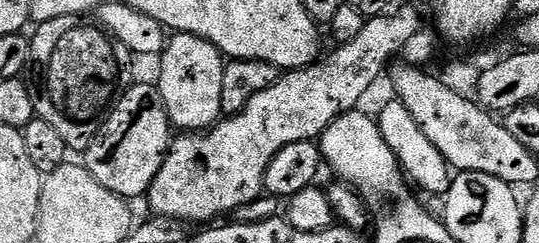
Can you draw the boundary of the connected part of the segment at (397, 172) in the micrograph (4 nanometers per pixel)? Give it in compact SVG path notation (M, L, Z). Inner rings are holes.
M361 112L343 113L325 128L319 138L324 164L328 168L330 165L344 184L352 185L362 194L368 195L374 189L381 197L401 197L407 186L401 163L391 147L387 147L380 124Z

